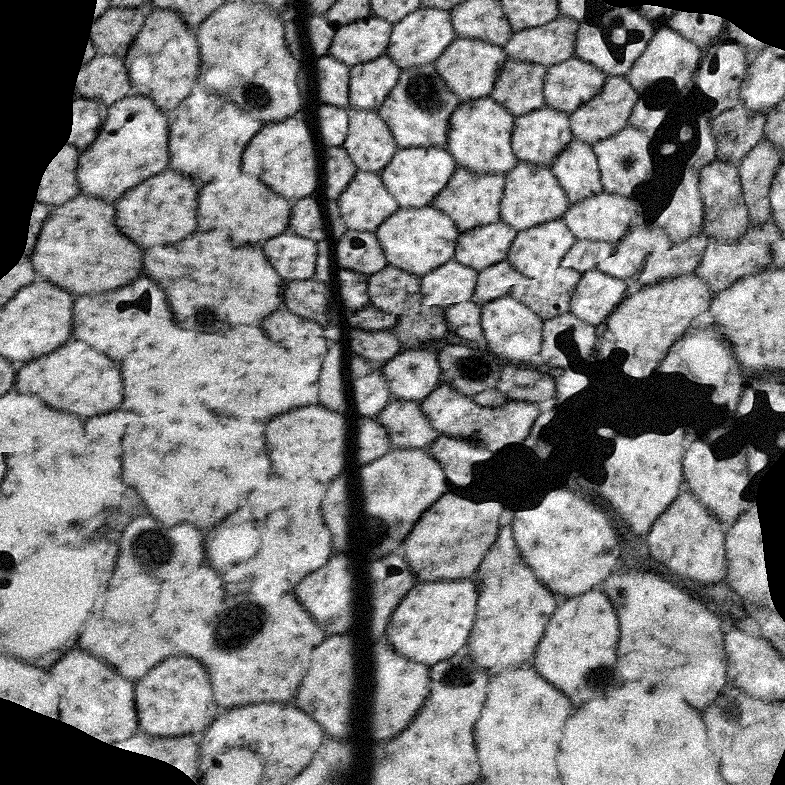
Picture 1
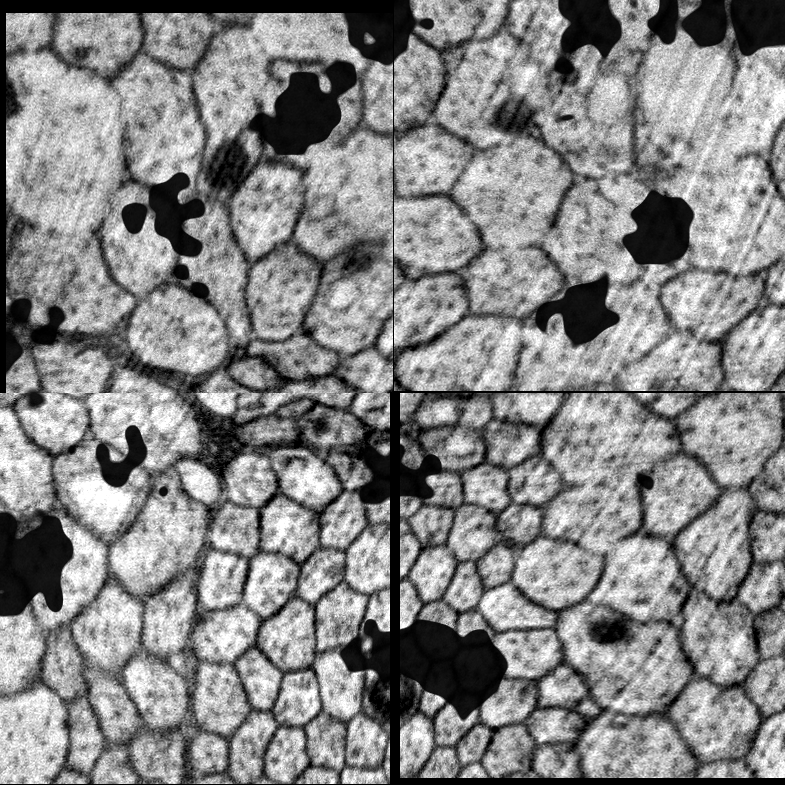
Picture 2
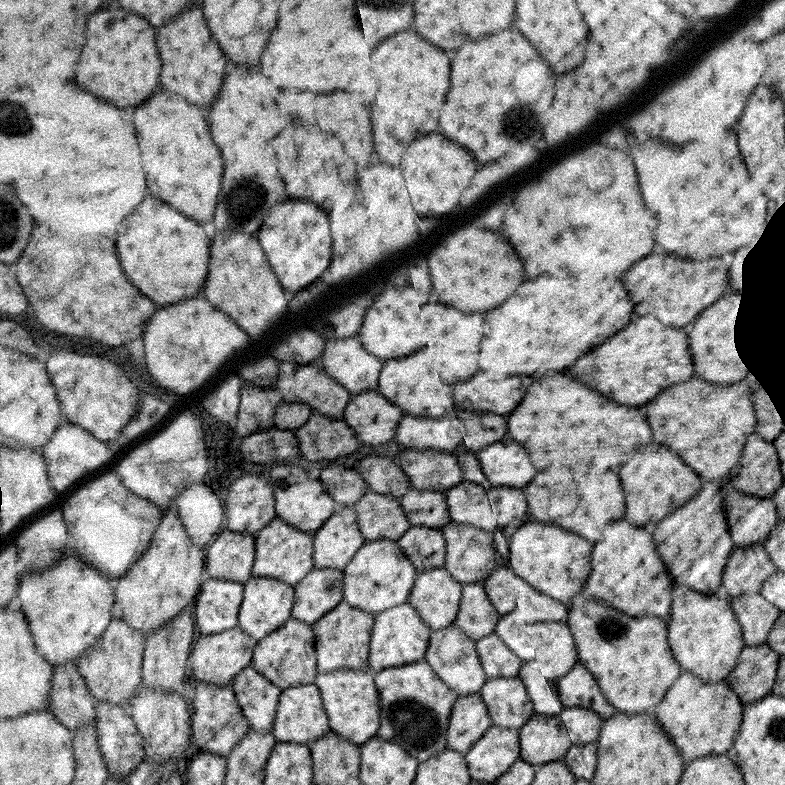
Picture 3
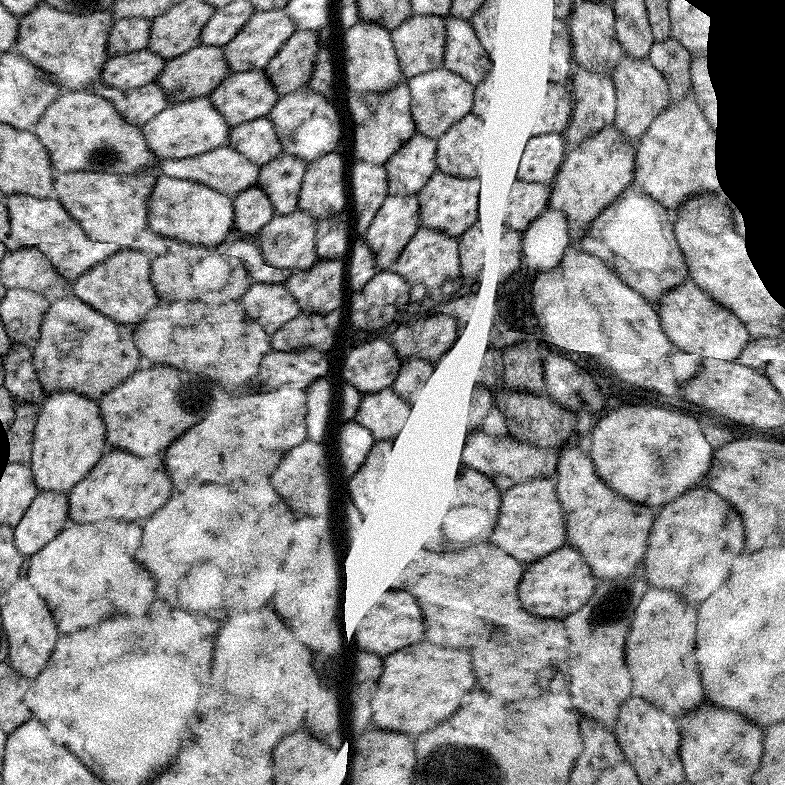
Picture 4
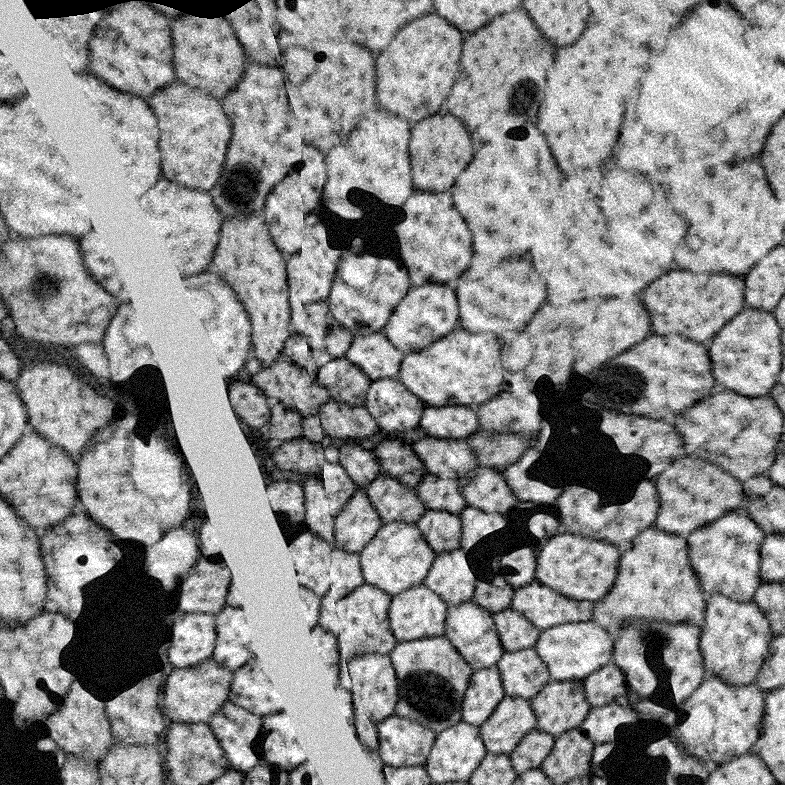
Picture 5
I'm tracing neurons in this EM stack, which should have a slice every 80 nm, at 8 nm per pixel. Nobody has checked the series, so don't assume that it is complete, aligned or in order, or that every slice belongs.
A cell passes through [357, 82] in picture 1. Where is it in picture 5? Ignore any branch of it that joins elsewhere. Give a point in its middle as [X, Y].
[487, 689]

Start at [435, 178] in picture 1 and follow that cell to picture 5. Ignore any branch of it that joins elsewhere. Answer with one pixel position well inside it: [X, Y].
[419, 613]

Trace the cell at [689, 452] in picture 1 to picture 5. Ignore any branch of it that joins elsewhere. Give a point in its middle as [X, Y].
[37, 478]

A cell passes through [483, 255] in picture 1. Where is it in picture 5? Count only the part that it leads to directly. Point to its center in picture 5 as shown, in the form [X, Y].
[342, 573]

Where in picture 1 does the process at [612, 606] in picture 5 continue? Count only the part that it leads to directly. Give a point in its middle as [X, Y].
[205, 136]

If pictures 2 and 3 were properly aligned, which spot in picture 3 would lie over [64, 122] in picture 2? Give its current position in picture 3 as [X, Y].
[81, 141]

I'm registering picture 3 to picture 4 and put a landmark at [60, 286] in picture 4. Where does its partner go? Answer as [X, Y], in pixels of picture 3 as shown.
[714, 495]

